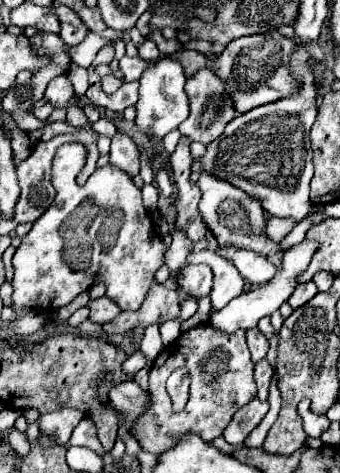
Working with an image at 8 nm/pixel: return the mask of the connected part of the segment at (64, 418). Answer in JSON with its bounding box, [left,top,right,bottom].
[39,409,85,445]

